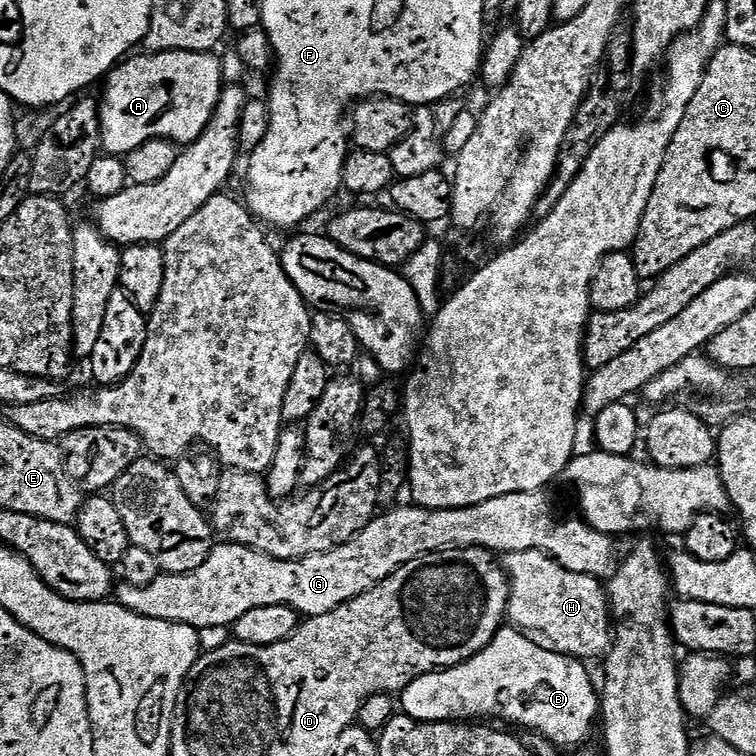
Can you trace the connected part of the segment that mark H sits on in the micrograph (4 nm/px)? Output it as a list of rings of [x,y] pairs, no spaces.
[[[542,551],[509,552],[505,555],[506,568],[512,578],[512,598],[506,608],[509,620],[517,629],[542,636],[545,647],[552,652],[571,656],[573,659],[601,659],[608,655],[615,643],[614,624],[611,607],[608,602],[607,589],[593,575],[576,574],[566,570],[557,560]]]

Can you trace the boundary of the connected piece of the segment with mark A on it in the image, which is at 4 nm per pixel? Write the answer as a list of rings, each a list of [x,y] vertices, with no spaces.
[[[206,52],[143,55],[133,55],[117,64],[102,84],[104,100],[99,107],[103,151],[116,158],[126,157],[151,140],[168,140],[177,146],[195,144],[220,101],[220,64],[215,55]]]

